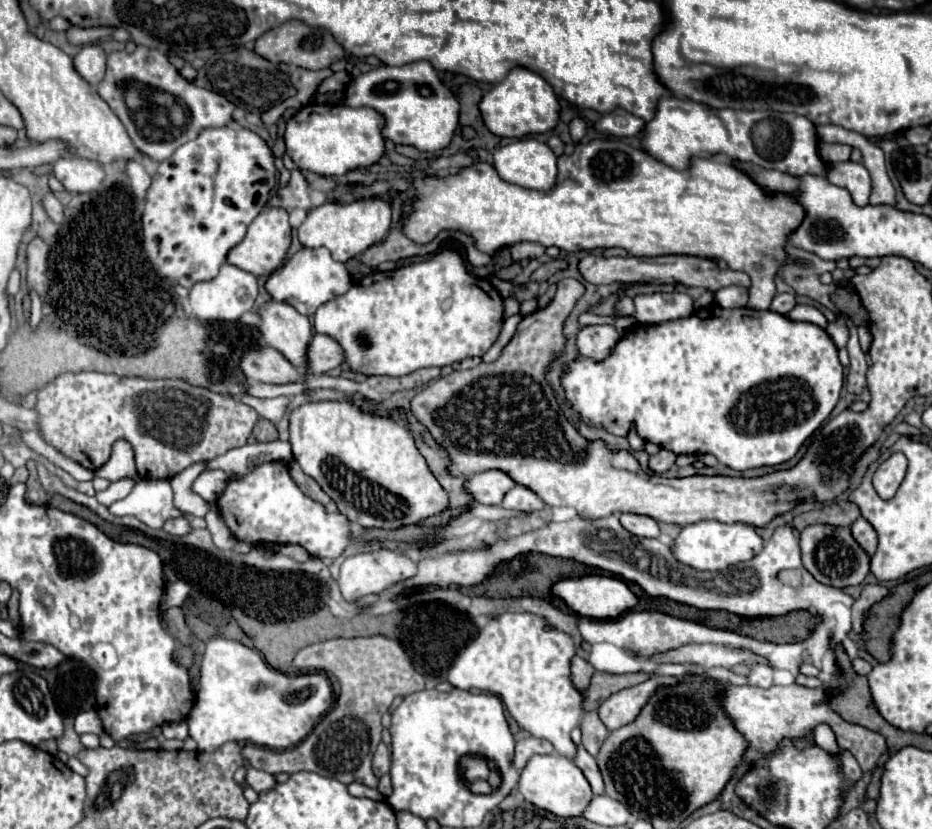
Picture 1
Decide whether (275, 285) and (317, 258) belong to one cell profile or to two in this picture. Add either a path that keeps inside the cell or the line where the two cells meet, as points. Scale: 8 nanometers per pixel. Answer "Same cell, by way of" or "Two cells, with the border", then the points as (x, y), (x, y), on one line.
Same cell, by way of (297, 281)

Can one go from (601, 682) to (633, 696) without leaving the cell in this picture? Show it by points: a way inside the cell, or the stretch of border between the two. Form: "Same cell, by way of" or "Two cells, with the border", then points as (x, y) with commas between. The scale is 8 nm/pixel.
Two cells, with the border (597, 710), (600, 707), (600, 703), (608, 699), (610, 695), (618, 693), (622, 689), (639, 685), (653, 677)

